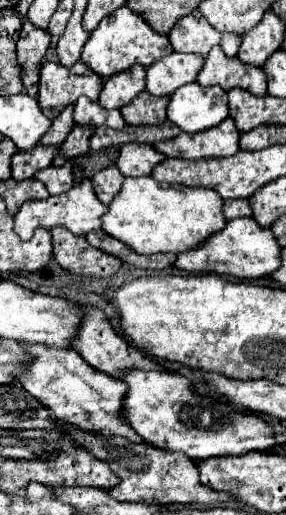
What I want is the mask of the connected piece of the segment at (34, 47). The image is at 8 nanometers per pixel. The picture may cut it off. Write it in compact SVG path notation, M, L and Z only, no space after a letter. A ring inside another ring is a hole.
M24 20L20 38L16 42L16 54L18 54L18 64L22 66L24 90L32 98L38 94L40 64L44 60L48 46L50 46L50 34L46 30L32 26L32 22Z

